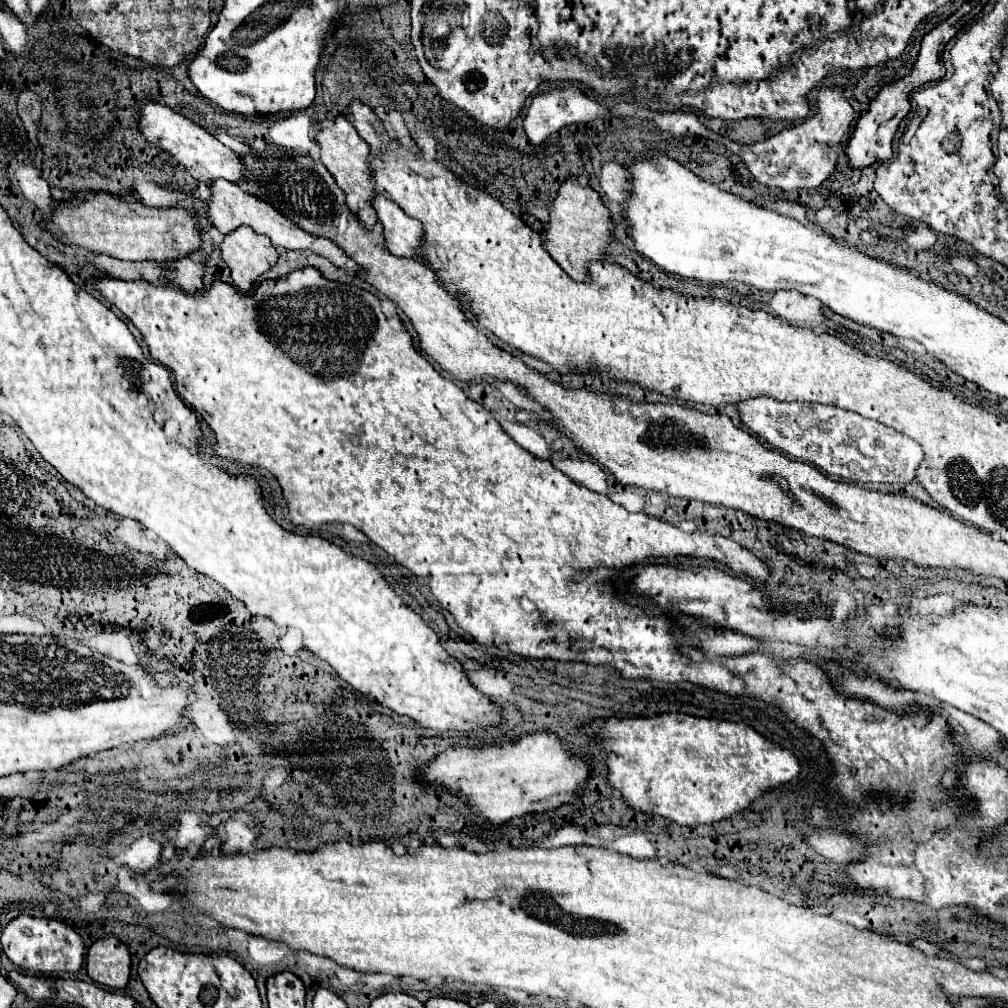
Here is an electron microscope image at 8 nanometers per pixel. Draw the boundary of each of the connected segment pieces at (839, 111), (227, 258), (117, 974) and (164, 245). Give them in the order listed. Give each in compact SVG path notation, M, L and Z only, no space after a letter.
M824 86L818 90L818 110L814 116L806 118L802 124L794 124L764 142L736 144L726 142L732 152L736 152L752 176L770 188L798 190L798 188L818 188L834 170L848 142L848 130L854 120L854 108L844 96L842 86Z
M240 226L226 234L220 250L226 266L232 270L234 284L242 292L248 292L278 260L278 252L270 238L256 234L250 226Z
M114 936L100 938L88 948L88 976L108 988L124 988L130 978L130 952Z
M96 192L90 198L62 200L48 220L46 230L84 250L132 262L168 262L200 248L200 232L196 230L196 218L192 212L182 208L148 208L140 202L126 204L118 196L106 192Z

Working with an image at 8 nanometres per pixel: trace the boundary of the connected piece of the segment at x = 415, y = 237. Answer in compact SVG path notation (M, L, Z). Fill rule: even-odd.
M382 194L372 198L378 220L384 226L386 248L396 256L414 258L418 242L422 242L422 224L404 214L404 210Z

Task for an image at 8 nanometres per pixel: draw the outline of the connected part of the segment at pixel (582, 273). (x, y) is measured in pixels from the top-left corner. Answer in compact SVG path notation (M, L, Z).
M566 176L560 184L556 200L548 206L548 224L542 230L542 240L546 252L560 264L560 268L574 280L586 280L586 262L598 260L610 242L612 220L608 208L602 204L598 192L590 186L584 188L578 184L576 176Z

